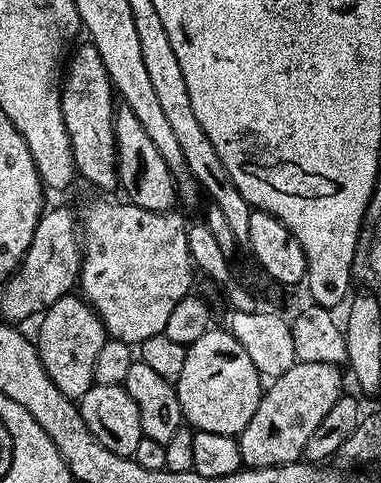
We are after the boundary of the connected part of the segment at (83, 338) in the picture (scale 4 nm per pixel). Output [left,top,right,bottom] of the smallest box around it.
[37,293,109,401]

